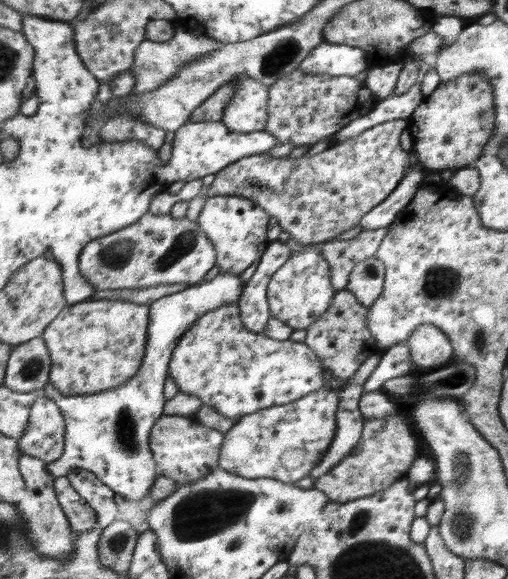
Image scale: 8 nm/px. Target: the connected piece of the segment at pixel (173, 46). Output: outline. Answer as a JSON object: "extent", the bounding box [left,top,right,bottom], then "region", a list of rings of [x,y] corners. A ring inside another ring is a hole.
{"extent":[129,28,222,95],"region":[[[190,28],[187,31],[178,31],[170,41],[142,41],[140,47],[136,49],[132,67],[129,69],[129,72],[135,77],[131,93],[138,95],[158,89],[163,83],[174,77],[178,69],[182,69],[197,57],[206,56],[206,54],[218,50],[222,45],[221,42],[215,41],[203,33],[190,30]]]}

